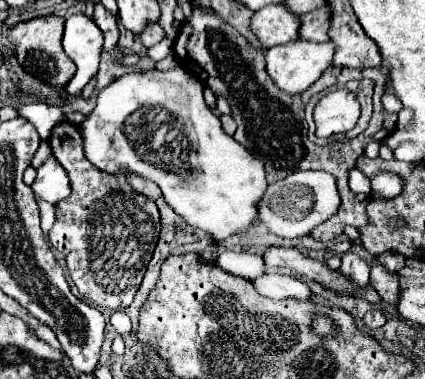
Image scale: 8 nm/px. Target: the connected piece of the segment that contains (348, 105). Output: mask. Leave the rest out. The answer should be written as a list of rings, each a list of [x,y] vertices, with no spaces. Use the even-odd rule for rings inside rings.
[[[334,90],[326,94],[314,108],[314,124],[318,138],[344,134],[356,126],[360,118],[360,104],[350,90]]]

